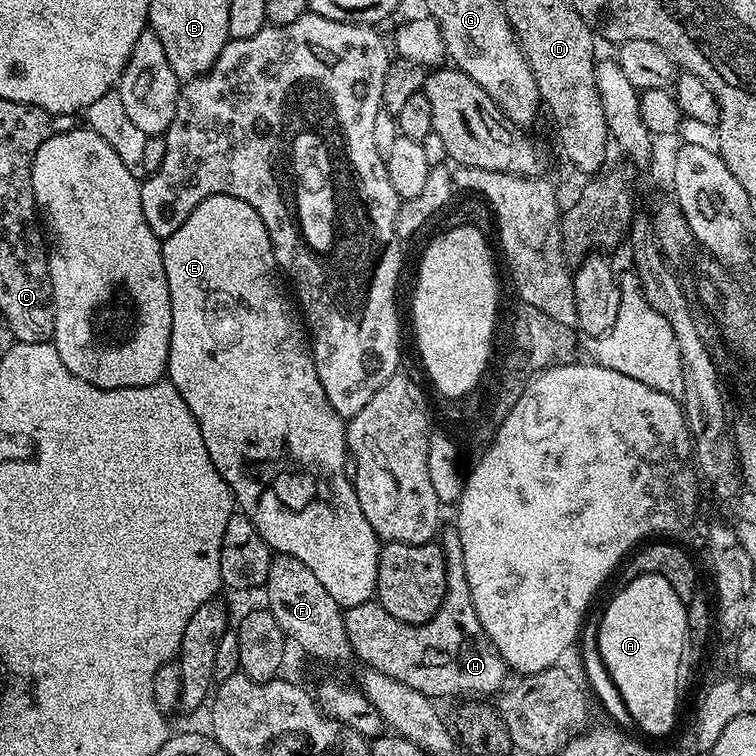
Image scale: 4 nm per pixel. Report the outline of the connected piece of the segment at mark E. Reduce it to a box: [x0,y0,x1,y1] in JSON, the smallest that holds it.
[160,194,382,609]

